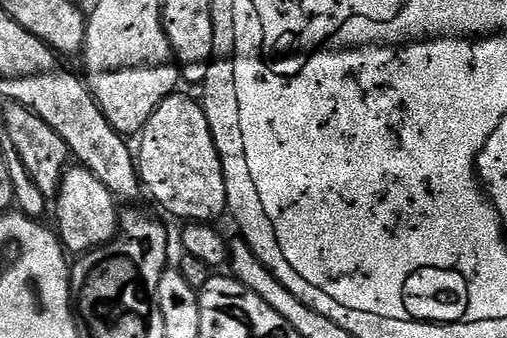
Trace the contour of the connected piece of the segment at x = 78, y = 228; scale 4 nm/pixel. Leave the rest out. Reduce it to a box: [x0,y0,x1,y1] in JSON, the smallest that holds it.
[53,164,121,256]

